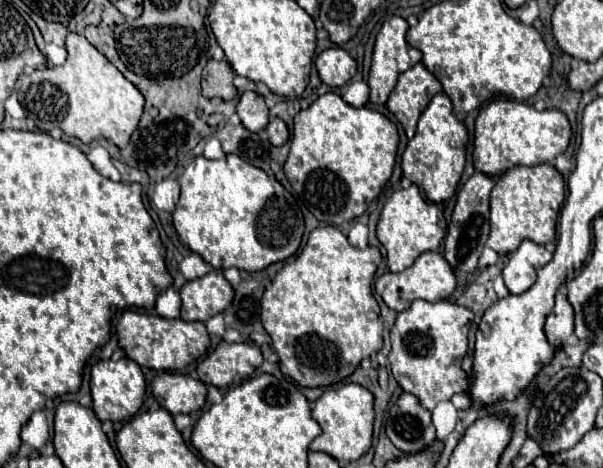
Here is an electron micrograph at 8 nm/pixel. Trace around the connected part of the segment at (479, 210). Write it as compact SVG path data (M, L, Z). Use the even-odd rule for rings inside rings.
M476 172L474 176L470 176L470 180L458 192L458 202L452 212L452 222L448 226L448 234L444 240L444 258L448 260L448 264L452 264L454 270L472 272L478 266L478 258L484 250L484 244L486 244L488 232L490 232L488 198L490 198L490 190L494 188L494 184L496 184L496 176Z

